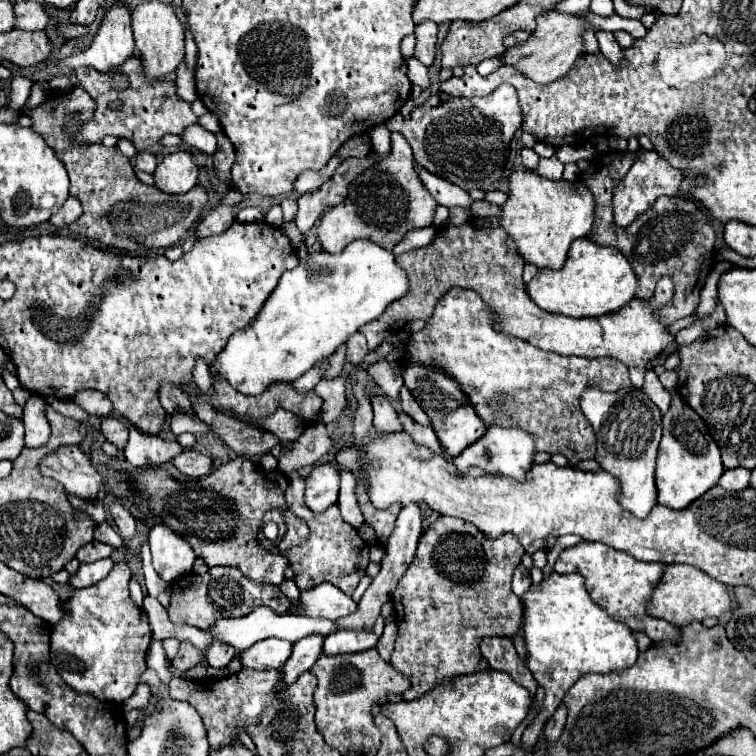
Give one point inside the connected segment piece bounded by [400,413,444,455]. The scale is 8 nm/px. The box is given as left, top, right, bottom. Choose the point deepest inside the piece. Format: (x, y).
(422, 435)

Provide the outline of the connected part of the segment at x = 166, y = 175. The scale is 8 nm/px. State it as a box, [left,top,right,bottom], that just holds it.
[154,151,198,193]

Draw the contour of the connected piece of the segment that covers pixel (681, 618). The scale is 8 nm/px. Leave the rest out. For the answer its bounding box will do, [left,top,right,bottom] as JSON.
[646,565,732,627]

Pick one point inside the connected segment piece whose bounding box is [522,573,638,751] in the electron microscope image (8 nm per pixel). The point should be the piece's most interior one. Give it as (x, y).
(567, 635)

